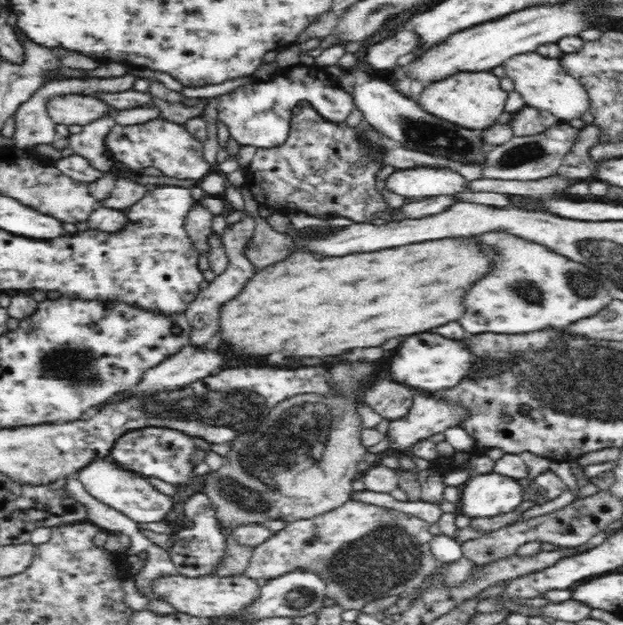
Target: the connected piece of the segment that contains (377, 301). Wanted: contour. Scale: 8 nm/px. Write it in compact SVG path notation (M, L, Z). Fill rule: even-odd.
M472 236L472 238L444 238L444 240L428 240L422 244L406 244L400 248L384 248L380 252L362 252L362 254L352 254L352 256L344 256L344 258L336 258L336 260L328 260L322 256L290 256L288 260L268 266L264 270L260 270L244 288L244 292L228 302L222 308L222 340L230 344L232 352L236 354L272 354L272 352L288 352L290 356L314 356L314 358L322 358L322 356L338 356L344 354L346 350L352 348L372 348L372 346L380 346L382 342L388 342L396 336L410 336L410 334L420 334L420 332L428 332L432 328L440 328L448 322L456 322L466 314L466 306L464 306L464 298L470 292L470 288L486 278L488 274L492 274L496 270L496 258L490 256L490 252Z

